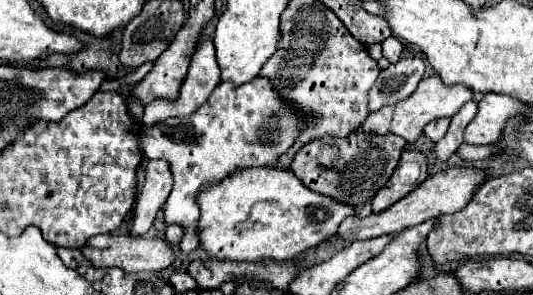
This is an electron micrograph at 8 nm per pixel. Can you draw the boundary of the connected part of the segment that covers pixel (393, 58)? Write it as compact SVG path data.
M387 37L387 41L381 43L383 47L383 57L389 59L389 63L397 63L399 57L401 57L401 51L403 51L403 43L397 39L397 37Z

